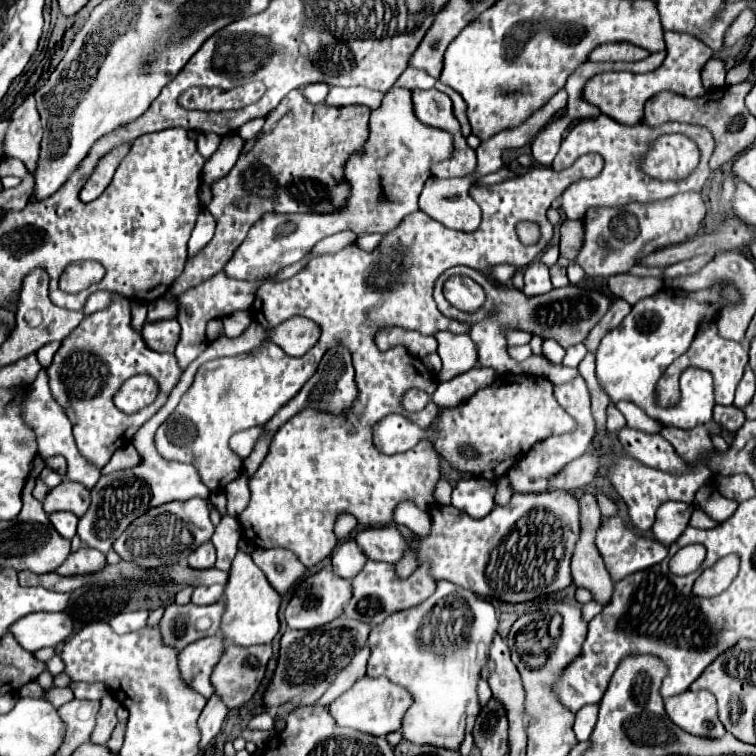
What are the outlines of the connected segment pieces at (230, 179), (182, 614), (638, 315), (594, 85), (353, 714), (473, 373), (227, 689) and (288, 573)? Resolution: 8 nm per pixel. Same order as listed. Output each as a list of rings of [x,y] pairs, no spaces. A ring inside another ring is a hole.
[[[301,89],[289,93],[289,97],[265,117],[261,133],[245,141],[229,175],[211,185],[213,201],[207,209],[217,223],[215,237],[199,255],[187,261],[181,277],[171,285],[171,293],[181,295],[185,289],[219,273],[243,243],[251,225],[265,213],[333,213],[341,209],[349,197],[343,167],[347,157],[359,151],[367,141],[369,113],[371,109],[367,105],[313,105],[303,97]],[[237,199],[249,199],[249,209],[237,209],[233,205]]]
[[[217,601],[207,607],[197,607],[193,603],[187,605],[177,605],[171,603],[165,609],[165,615],[161,619],[161,637],[165,645],[173,645],[177,649],[185,649],[189,643],[215,635],[217,627],[221,625],[221,613],[225,611],[225,601]],[[199,619],[211,619],[211,627],[201,631],[197,629]]]
[[[717,283],[699,293],[661,289],[653,297],[641,299],[633,305],[633,311],[623,319],[623,323],[601,339],[601,345],[597,349],[597,381],[601,389],[609,395],[613,403],[621,399],[631,401],[663,425],[671,425],[677,429],[693,429],[707,423],[715,407],[711,387],[709,391],[705,391],[705,397],[681,397],[681,401],[673,409],[661,409],[655,403],[655,385],[665,373],[665,369],[689,349],[695,333],[699,331],[699,325],[703,321],[717,319],[719,309],[723,309],[727,303],[737,301],[739,291],[723,283]]]
[[[665,31],[665,43],[667,43],[667,57],[661,67],[645,75],[599,73],[585,83],[585,89],[583,89],[585,101],[599,107],[601,113],[613,117],[615,121],[621,121],[623,125],[637,125],[637,121],[643,121],[645,101],[657,95],[659,91],[673,91],[689,99],[705,95],[707,91],[701,83],[701,69],[713,57],[713,51],[707,45],[701,45],[697,37],[689,37],[687,33],[677,33],[677,31]]]
[[[363,677],[349,691],[337,697],[327,709],[339,727],[351,727],[371,735],[389,735],[401,727],[409,703],[413,703],[413,697],[409,697],[409,691],[401,689],[401,685],[393,685],[385,677]]]
[[[473,367],[471,371],[467,371],[463,375],[457,375],[451,381],[439,383],[439,387],[437,387],[437,391],[433,393],[431,399],[439,407],[455,407],[459,403],[465,403],[473,393],[477,393],[485,385],[491,385],[493,379],[495,379],[493,369]]]
[[[227,645],[225,647],[225,653],[211,675],[211,683],[215,685],[215,693],[219,697],[223,697],[223,703],[229,709],[237,709],[253,697],[253,693],[257,691],[259,683],[265,677],[265,669],[267,669],[269,659],[271,659],[271,645],[253,645],[253,647]]]
[[[257,549],[253,553],[253,561],[265,573],[273,589],[277,589],[281,595],[293,589],[307,571],[299,557],[289,549]]]

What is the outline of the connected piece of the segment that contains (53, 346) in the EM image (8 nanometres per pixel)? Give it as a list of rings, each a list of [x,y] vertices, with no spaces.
[[[53,341],[53,343],[47,343],[47,347],[41,347],[41,349],[37,351],[37,359],[39,359],[39,363],[41,363],[43,367],[47,367],[47,365],[51,363],[51,357],[53,357],[55,351],[59,349],[59,345],[61,345],[61,341]]]

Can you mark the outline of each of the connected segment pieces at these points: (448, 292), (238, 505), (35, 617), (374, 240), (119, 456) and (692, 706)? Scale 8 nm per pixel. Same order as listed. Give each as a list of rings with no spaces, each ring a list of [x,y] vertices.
[[[461,275],[449,277],[445,281],[443,295],[453,307],[457,307],[461,311],[477,311],[485,301],[485,293],[483,293],[481,285],[477,285],[469,277],[461,277]]]
[[[243,473],[243,475],[239,475],[235,481],[231,481],[231,483],[225,487],[227,513],[229,513],[229,515],[235,515],[235,517],[237,517],[241,511],[245,511],[245,507],[247,507],[247,503],[249,503],[250,500],[247,481],[249,481],[249,477]]]
[[[29,613],[9,627],[19,645],[27,651],[57,647],[73,633],[73,619],[67,613]]]
[[[375,233],[375,235],[363,235],[363,237],[357,237],[357,239],[355,239],[355,245],[357,245],[359,249],[373,251],[373,249],[379,245],[381,237],[383,237],[383,235],[379,235],[379,233]]]
[[[129,443],[121,449],[117,449],[111,457],[111,461],[103,467],[103,473],[111,473],[111,471],[123,471],[123,469],[131,469],[137,463],[141,463],[141,455],[137,453],[137,449]]]
[[[685,691],[665,699],[669,719],[691,735],[723,737],[725,727],[717,717],[717,701],[709,691]]]

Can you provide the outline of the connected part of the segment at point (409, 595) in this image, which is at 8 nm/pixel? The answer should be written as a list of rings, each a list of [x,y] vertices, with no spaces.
[[[367,561],[365,567],[361,569],[361,573],[353,579],[353,597],[351,597],[349,605],[345,607],[345,615],[371,623],[371,625],[379,625],[391,613],[415,607],[421,601],[425,601],[433,593],[435,585],[437,585],[437,581],[431,577],[429,565],[419,565],[413,575],[409,575],[407,579],[401,579],[395,573],[395,565]]]

